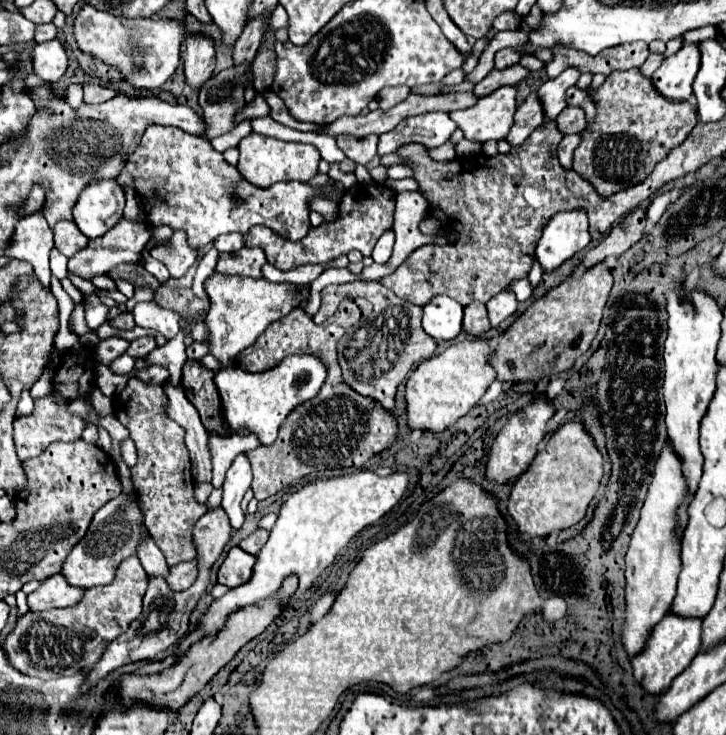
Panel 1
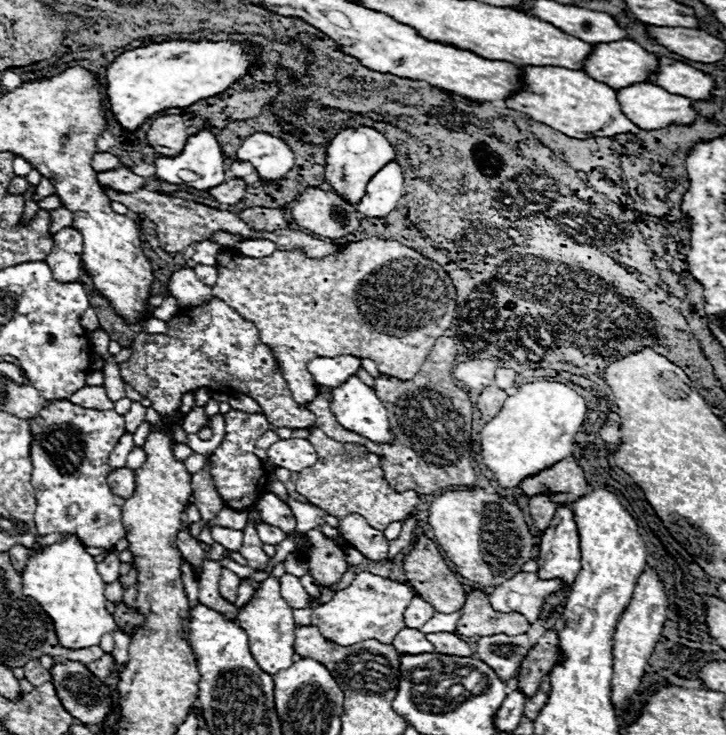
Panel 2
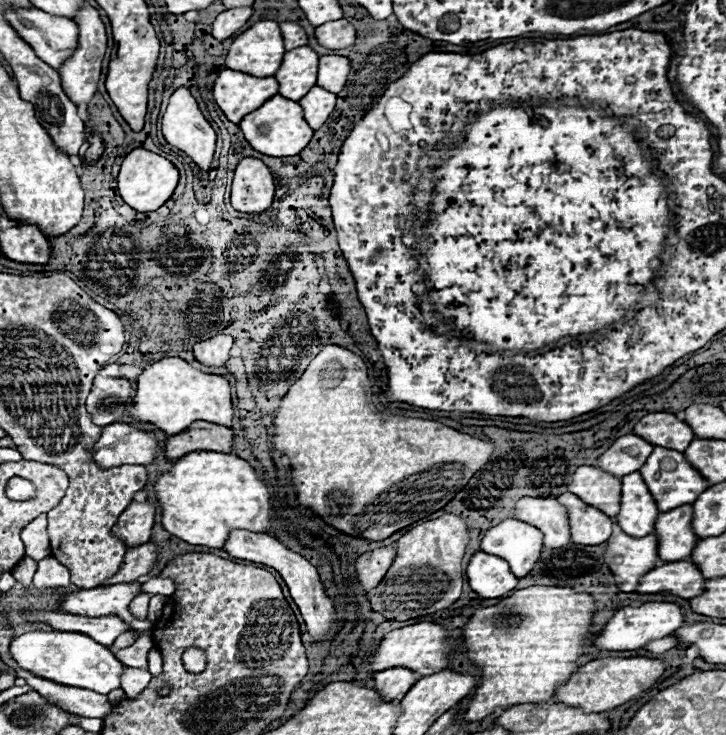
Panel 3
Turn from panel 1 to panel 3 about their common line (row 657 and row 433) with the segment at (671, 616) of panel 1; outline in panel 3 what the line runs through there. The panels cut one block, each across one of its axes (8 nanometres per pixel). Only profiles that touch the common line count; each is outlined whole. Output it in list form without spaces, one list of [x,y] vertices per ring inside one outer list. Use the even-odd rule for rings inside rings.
[[[654,412],[644,416],[634,426],[634,434],[642,436],[646,442],[654,446],[662,446],[678,452],[684,452],[688,444],[694,440],[692,428],[670,412]]]

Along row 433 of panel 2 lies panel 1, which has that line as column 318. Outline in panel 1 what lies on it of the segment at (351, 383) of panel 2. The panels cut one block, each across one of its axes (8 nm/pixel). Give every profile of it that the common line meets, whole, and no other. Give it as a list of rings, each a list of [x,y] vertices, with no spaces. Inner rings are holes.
[[[298,354],[284,358],[278,366],[266,372],[244,372],[240,368],[228,368],[216,372],[216,386],[222,400],[224,418],[230,424],[232,432],[246,426],[250,432],[260,436],[262,444],[272,444],[276,440],[276,432],[288,412],[314,398],[326,380],[326,366],[316,354]]]

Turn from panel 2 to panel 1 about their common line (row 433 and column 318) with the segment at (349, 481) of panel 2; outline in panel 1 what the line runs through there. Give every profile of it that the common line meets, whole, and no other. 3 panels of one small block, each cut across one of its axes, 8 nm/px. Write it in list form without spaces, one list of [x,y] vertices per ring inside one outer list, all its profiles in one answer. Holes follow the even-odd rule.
[[[354,280],[340,286],[326,286],[322,290],[322,306],[316,312],[314,322],[322,324],[330,318],[346,296],[362,296],[374,306],[374,310],[370,322],[350,328],[338,344],[338,362],[342,366],[344,382],[358,394],[376,398],[386,410],[392,410],[396,388],[420,362],[434,356],[436,342],[422,328],[422,308],[410,302],[402,304],[402,298],[380,286],[376,280]]]

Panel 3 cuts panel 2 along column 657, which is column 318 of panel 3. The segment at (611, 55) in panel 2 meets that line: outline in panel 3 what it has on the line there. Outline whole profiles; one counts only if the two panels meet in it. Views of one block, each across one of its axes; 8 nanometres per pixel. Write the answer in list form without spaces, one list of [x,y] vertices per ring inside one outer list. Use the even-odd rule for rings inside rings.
[[[294,48],[284,54],[282,66],[276,72],[276,80],[280,84],[280,94],[290,100],[300,100],[306,92],[316,86],[316,72],[318,72],[320,56],[310,48]]]

